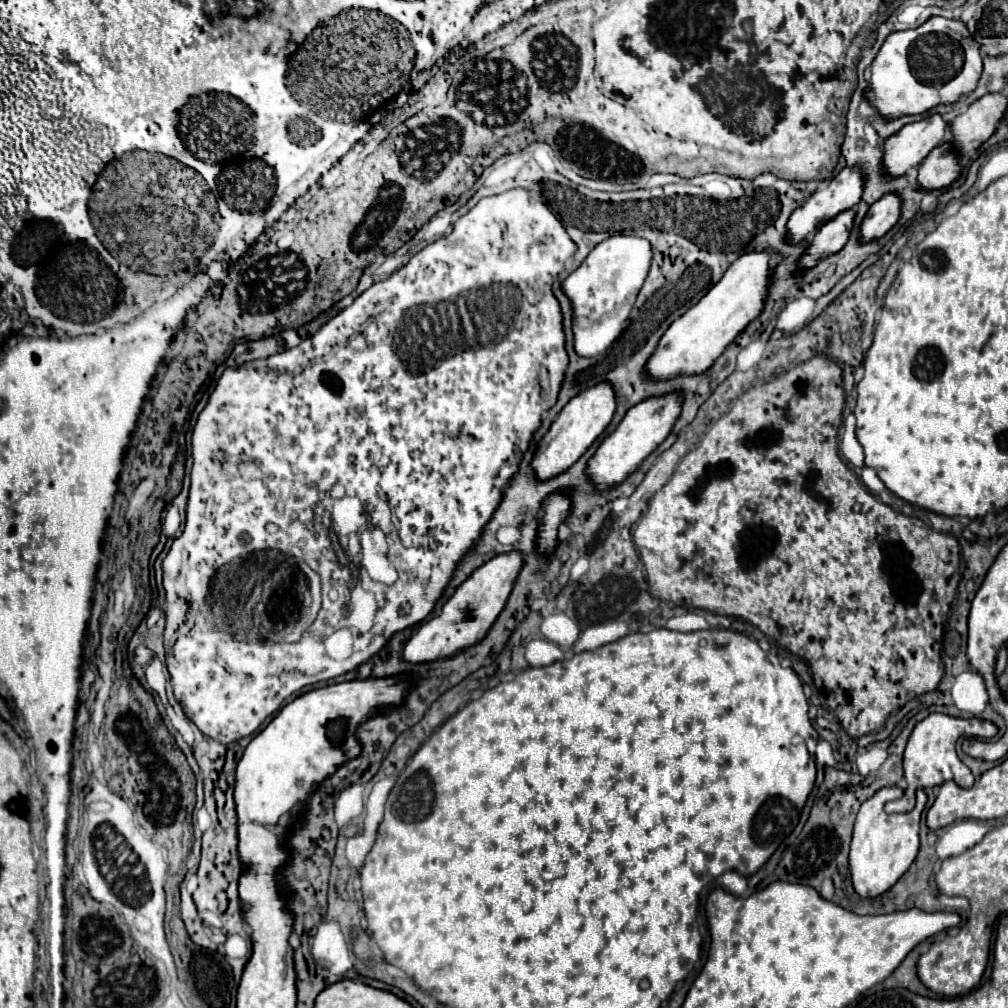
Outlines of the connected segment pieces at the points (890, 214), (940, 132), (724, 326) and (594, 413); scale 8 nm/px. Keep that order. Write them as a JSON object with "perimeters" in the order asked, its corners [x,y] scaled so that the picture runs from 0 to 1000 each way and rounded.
{"perimeters":[[[[881,190],[871,200],[867,200],[863,210],[855,218],[853,238],[863,240],[875,236],[891,220],[893,204],[895,204],[895,196],[889,190]]],[[[923,113],[913,121],[899,123],[891,133],[877,141],[877,165],[885,175],[903,171],[915,163],[925,147],[937,141],[940,119],[935,113]]],[[[752,246],[736,252],[720,268],[716,278],[659,329],[649,353],[643,359],[643,371],[651,377],[661,377],[673,371],[692,371],[702,367],[720,343],[758,308],[762,286],[766,282],[764,256],[768,252],[770,250],[766,246]]],[[[603,377],[571,391],[560,403],[560,407],[554,411],[552,419],[546,423],[544,431],[534,440],[534,446],[532,446],[530,458],[528,458],[528,464],[534,470],[534,474],[542,476],[542,474],[548,474],[548,472],[563,466],[587,442],[587,438],[601,427],[609,409],[611,409],[611,387],[609,387],[607,379],[603,379]]]]}

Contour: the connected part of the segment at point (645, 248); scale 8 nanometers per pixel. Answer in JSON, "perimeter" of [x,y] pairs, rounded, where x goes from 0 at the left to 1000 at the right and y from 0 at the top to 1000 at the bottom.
{"perimeter":[[[607,232],[595,240],[583,256],[558,282],[569,302],[569,345],[575,353],[593,353],[601,349],[615,333],[617,319],[629,304],[629,298],[643,274],[647,262],[647,244],[641,236]]]}

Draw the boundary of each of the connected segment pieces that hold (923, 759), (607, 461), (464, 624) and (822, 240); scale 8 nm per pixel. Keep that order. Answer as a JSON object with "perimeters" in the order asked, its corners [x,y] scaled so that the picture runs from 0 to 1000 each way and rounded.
{"perimeters":[[[[933,706],[921,708],[917,714],[913,714],[907,720],[907,724],[901,732],[899,744],[897,744],[897,772],[901,776],[901,780],[897,784],[897,792],[881,796],[877,800],[877,804],[881,808],[903,806],[909,796],[909,792],[907,792],[909,782],[927,782],[938,774],[946,774],[950,780],[962,782],[966,778],[966,770],[964,770],[962,762],[950,754],[948,734],[954,730],[969,730],[969,732],[980,734],[988,730],[988,726],[990,726],[990,722],[984,716],[974,714],[974,712],[966,712],[966,710],[964,712],[948,712],[948,710],[933,708]]],[[[669,387],[665,391],[645,393],[627,403],[613,421],[613,425],[597,438],[597,442],[583,458],[583,470],[587,472],[587,478],[593,484],[603,484],[615,480],[625,468],[629,468],[635,462],[635,458],[665,431],[677,409],[677,401],[679,401],[679,389]]],[[[506,548],[506,550],[496,550],[486,558],[482,558],[478,563],[474,563],[440,599],[438,609],[435,613],[429,613],[421,621],[417,621],[417,625],[401,639],[399,651],[405,657],[427,657],[433,653],[448,651],[476,637],[480,629],[486,625],[486,621],[490,619],[496,605],[500,603],[516,562],[518,562],[516,550]]],[[[837,208],[833,210],[829,216],[821,218],[806,236],[806,242],[802,244],[802,250],[796,254],[794,264],[802,266],[802,264],[810,264],[810,260],[813,258],[815,252],[827,252],[831,248],[837,246],[837,242],[843,236],[845,224],[847,224],[847,216],[849,216],[849,208]]]]}

